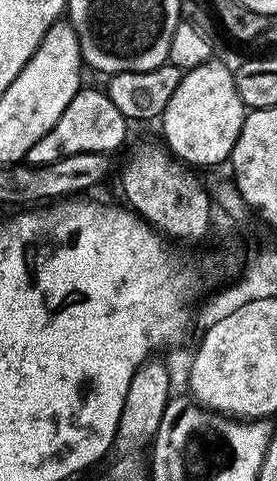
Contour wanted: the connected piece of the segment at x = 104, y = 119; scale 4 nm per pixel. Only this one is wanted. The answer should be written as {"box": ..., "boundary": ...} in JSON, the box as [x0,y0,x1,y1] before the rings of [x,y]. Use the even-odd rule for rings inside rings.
{"box":[27,88,128,164],"boundary":[[[81,88],[80,92],[74,95],[74,99],[70,99],[70,107],[66,107],[62,119],[58,119],[58,123],[38,143],[34,143],[34,147],[30,147],[27,164],[58,163],[63,157],[79,153],[111,154],[112,149],[123,143],[128,128],[128,118],[122,115],[122,111],[118,111],[118,107],[114,107],[114,103],[110,103],[107,92],[100,90],[99,93],[96,89]]]}

